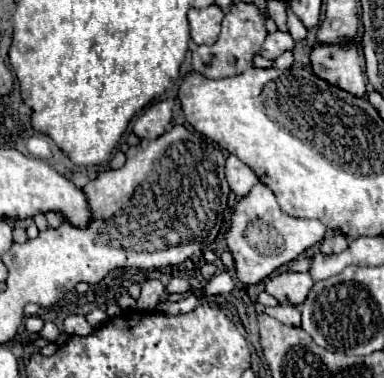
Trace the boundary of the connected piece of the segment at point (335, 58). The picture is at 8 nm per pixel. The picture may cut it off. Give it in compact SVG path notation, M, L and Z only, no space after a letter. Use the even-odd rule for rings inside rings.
M351 40L335 44L317 44L311 48L311 66L319 78L341 86L343 90L365 96L365 74L359 64L357 46Z

